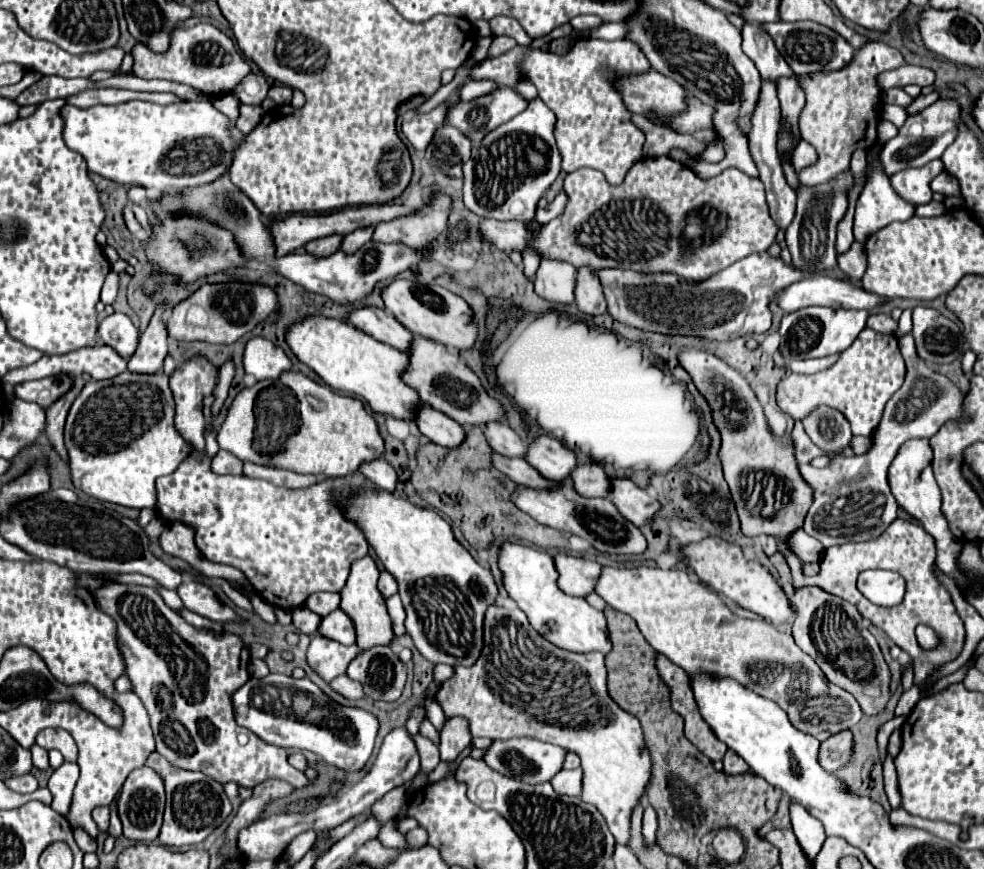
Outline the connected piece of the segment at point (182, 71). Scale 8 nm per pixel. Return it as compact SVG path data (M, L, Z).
M197 24L191 29L179 28L175 30L171 48L163 54L155 54L143 44L135 44L133 48L133 74L139 78L163 78L163 80L175 80L187 86L195 86L197 90L211 92L213 96L231 92L243 76L251 72L249 61L247 61L239 50L235 50L235 44L227 34L219 34L217 28L203 24Z

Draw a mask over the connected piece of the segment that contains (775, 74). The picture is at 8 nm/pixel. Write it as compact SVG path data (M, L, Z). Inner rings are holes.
M745 22L741 34L743 34L743 52L755 62L757 70L765 80L777 82L777 78L781 76L793 76L793 70L777 52L773 38L761 26Z

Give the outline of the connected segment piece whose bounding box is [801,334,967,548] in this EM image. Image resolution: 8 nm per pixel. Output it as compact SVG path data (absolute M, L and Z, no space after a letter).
M911 334L899 338L899 350L907 364L907 378L887 402L883 422L875 430L871 450L865 456L835 456L831 458L831 466L823 470L801 470L803 478L815 490L815 500L805 518L803 530L809 530L809 536L817 538L825 548L847 542L865 542L881 536L897 516L897 502L887 484L887 468L901 444L911 438L931 438L945 422L967 420L963 410L967 394L961 392L961 388L947 376L931 370L925 360L917 356Z

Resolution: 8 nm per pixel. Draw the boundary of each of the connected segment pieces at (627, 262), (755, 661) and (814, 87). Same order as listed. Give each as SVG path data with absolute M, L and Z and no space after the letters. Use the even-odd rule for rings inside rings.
M669 156L641 158L627 172L621 186L611 186L605 176L593 168L575 170L565 178L565 194L567 206L563 214L543 226L533 246L539 256L565 260L577 268L589 264L595 270L629 268L645 274L673 272L687 280L701 282L753 252L765 252L779 232L769 216L761 180L749 178L737 168L727 168L711 180L701 180L691 168Z
M603 566L601 576L597 578L597 584L595 584L595 592L609 606L629 614L637 622L645 640L659 654L665 654L673 664L681 666L685 672L689 674L711 672L715 676L729 676L737 680L739 684L757 692L759 696L765 696L777 702L787 712L791 724L797 730L811 734L821 742L841 730L849 730L863 716L857 700L849 692L833 686L825 678L817 662L795 644L789 632L781 632L773 624L763 620L745 620L735 616L713 590L709 590L701 582L695 582L683 570L661 570L661 568L649 568L649 566L637 566L637 568Z
M871 42L865 44L861 50L857 50L853 62L843 70L815 74L799 80L799 84L807 94L805 108L801 110L799 116L801 139L809 142L819 154L817 164L799 172L798 179L801 184L817 186L829 182L833 176L849 168L851 154L857 150L857 146L869 148L877 140L877 122L881 118L877 108L877 102L881 98L881 90L877 86L877 74L899 66L903 66L903 56L899 54L899 50L881 42ZM867 114L875 114L875 118L873 116L867 118Z

